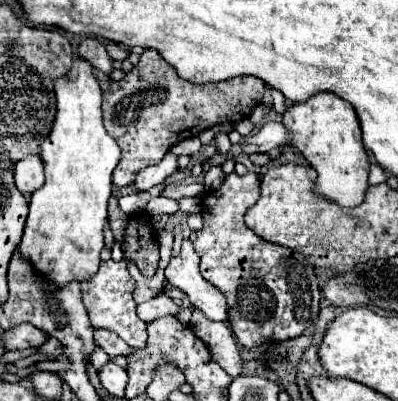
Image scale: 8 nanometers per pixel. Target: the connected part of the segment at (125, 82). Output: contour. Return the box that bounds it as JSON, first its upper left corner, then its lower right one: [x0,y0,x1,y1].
[99,50,265,188]

